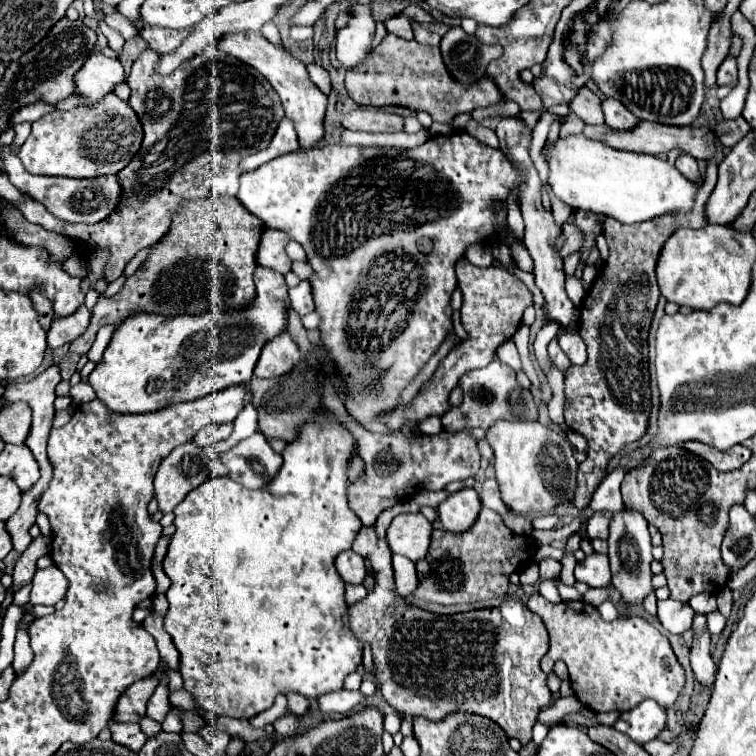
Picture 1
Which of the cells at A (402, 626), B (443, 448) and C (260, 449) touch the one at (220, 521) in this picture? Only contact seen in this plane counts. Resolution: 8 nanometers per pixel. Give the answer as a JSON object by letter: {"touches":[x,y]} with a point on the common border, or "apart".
{"A":{"touches":[350,628]},"B":{"touches":[344,426]},"C":{"touches":[261,488]}}

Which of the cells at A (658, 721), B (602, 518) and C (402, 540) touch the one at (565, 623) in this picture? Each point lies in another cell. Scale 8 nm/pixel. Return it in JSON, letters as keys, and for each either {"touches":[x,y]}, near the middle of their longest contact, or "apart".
{"A":{"touches":[645,700]},"B":"apart","C":"apart"}

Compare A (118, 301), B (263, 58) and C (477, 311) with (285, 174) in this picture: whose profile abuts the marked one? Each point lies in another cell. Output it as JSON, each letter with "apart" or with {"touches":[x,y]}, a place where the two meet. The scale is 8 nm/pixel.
{"A":{"touches":[250,211]},"B":{"touches":[309,148]},"C":{"touches":[385,424]}}

